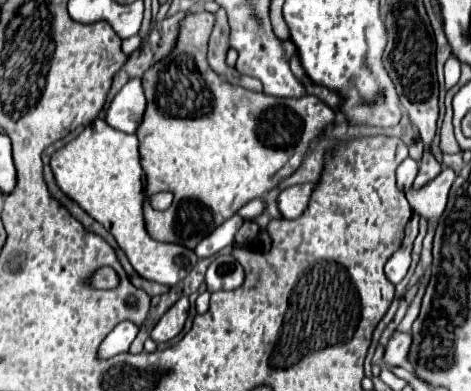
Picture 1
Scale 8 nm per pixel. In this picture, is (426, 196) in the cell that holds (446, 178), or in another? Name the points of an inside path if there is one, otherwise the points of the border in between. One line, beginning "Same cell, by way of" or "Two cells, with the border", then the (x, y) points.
Same cell, by way of (437, 185)

